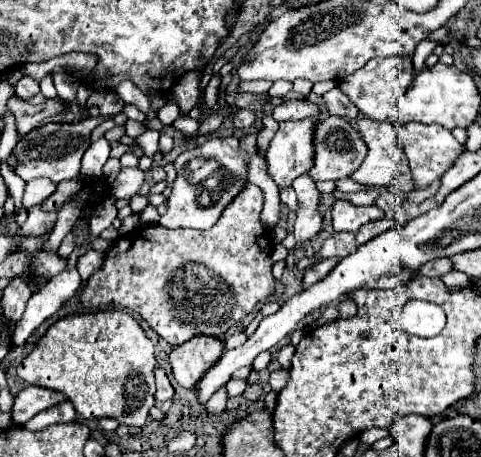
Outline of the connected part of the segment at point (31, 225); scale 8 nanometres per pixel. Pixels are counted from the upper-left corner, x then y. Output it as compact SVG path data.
M37 205L29 209L29 217L27 221L21 225L21 231L25 235L41 235L47 229L53 229L57 221L57 213L43 213Z

